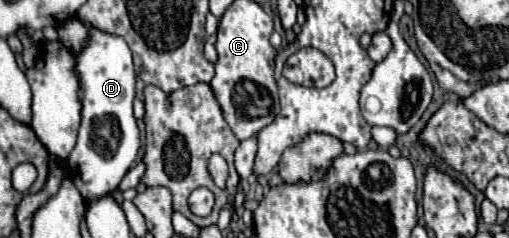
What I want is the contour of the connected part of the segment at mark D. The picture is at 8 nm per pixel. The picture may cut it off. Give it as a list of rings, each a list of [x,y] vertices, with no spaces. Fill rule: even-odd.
[[[90,27],[90,45],[86,45],[76,59],[84,107],[78,143],[68,155],[68,169],[84,199],[90,201],[114,191],[138,157],[140,129],[134,119],[136,73],[126,41],[94,27]]]

